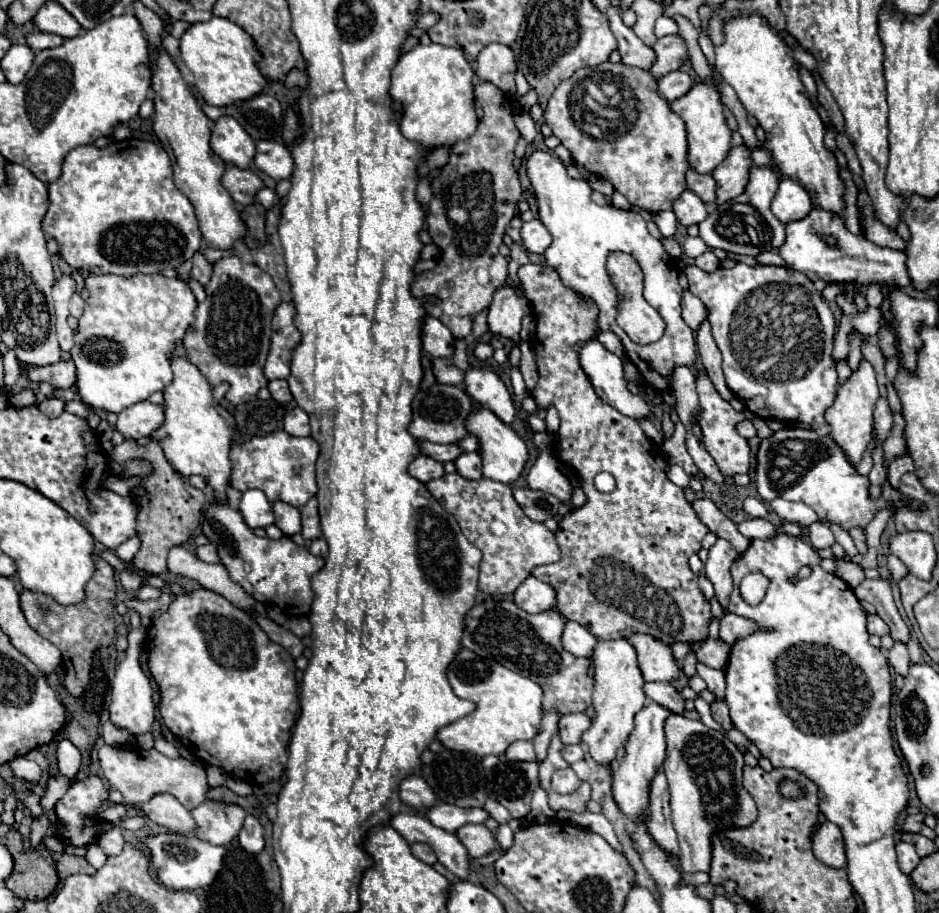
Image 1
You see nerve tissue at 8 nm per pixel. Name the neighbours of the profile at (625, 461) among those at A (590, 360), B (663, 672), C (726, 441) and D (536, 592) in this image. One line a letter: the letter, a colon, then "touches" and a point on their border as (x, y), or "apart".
A: touches (595, 390)
B: touches (650, 635)
C: apart
D: touches (550, 584)

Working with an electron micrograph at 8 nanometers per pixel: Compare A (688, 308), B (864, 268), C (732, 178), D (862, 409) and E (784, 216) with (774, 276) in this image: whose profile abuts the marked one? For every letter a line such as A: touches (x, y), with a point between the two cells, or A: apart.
A: touches (701, 301)
B: touches (802, 273)
C: apart
D: touches (830, 404)
E: apart

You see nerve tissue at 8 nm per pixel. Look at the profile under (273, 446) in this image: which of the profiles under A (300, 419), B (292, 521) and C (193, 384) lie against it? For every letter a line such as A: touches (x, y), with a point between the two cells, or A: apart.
A: touches (295, 435)
B: touches (287, 503)
C: touches (231, 463)

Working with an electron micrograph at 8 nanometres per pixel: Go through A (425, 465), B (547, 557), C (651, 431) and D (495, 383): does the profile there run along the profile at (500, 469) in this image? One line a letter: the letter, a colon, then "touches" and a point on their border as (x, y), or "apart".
A: apart
B: touches (496, 481)
C: apart
D: touches (492, 412)

